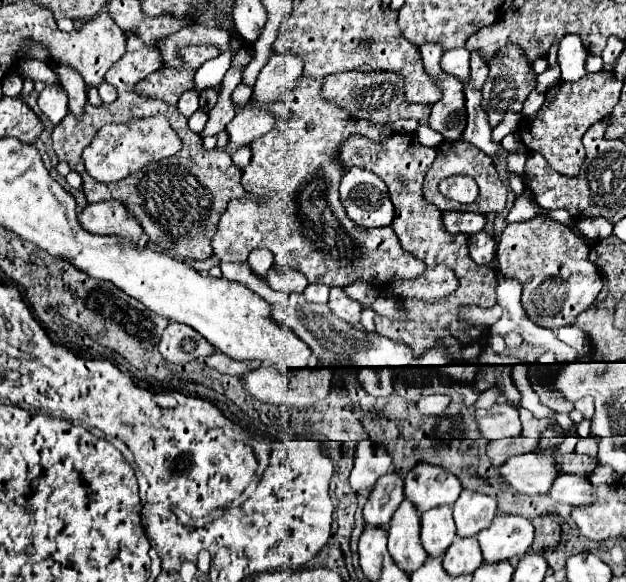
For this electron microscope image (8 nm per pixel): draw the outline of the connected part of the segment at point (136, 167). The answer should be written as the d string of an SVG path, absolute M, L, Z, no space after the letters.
M152 116L142 120L132 120L128 124L106 124L100 128L92 144L84 150L86 172L98 182L116 182L130 174L140 172L150 162L160 162L174 156L182 148L178 134L168 126L168 118Z

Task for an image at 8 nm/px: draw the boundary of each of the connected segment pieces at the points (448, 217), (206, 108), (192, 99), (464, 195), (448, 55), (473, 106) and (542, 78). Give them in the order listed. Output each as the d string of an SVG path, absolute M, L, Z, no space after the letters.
M444 212L442 214L442 224L450 234L476 234L484 228L486 218L476 212Z
M214 88L204 90L204 92L200 94L200 110L202 110L202 112L210 112L216 102L218 102L218 94L216 94Z
M192 90L184 92L182 98L180 98L180 102L178 102L178 110L180 110L182 116L190 118L198 110L198 94L194 94Z
M450 176L450 178L444 178L438 188L440 188L440 192L446 198L456 200L456 202L464 202L464 204L472 204L478 198L478 194L480 194L478 184L470 176Z
M456 48L456 50L446 50L442 54L440 66L446 74L456 76L464 82L464 78L468 76L468 62L470 62L470 52L466 48Z
M468 86L464 88L466 92L466 110L468 110L468 120L466 120L466 128L462 132L462 140L464 142L472 142L476 148L480 148L484 154L488 156L496 156L500 150L500 144L492 142L490 132L492 128L488 126L486 120L486 112L480 108L482 102L482 94L476 90L468 90Z
M559 64L553 68L547 69L536 78L536 90L540 93L546 93L547 90L560 82Z

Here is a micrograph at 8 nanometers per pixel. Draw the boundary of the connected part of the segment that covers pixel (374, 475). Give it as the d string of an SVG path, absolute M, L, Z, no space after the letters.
M362 440L356 446L354 468L350 474L350 486L360 490L372 490L376 480L384 476L392 466L392 458L388 456L384 446L376 446L370 440Z

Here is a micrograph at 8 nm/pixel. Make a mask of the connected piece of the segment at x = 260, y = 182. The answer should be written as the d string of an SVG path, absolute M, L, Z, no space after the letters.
M302 78L300 86L284 98L288 108L292 110L290 118L280 118L278 126L272 128L264 138L258 138L252 142L252 160L242 170L242 186L256 196L266 196L268 206L260 206L256 200L232 200L226 208L226 212L220 216L220 222L216 224L216 234L212 236L212 250L222 262L246 262L248 254L256 248L266 248L274 254L274 260L278 266L294 268L302 272L308 282L314 284L326 284L326 286L348 286L356 280L368 282L372 288L388 288L396 280L412 280L424 274L426 264L418 258L414 258L410 252L406 252L396 232L390 226L380 228L360 228L356 226L340 206L338 200L338 182L344 168L340 166L336 158L336 150L344 138L350 134L364 134L376 142L388 138L392 132L384 130L380 124L370 124L366 120L356 120L336 104L326 102L320 96L322 80Z

